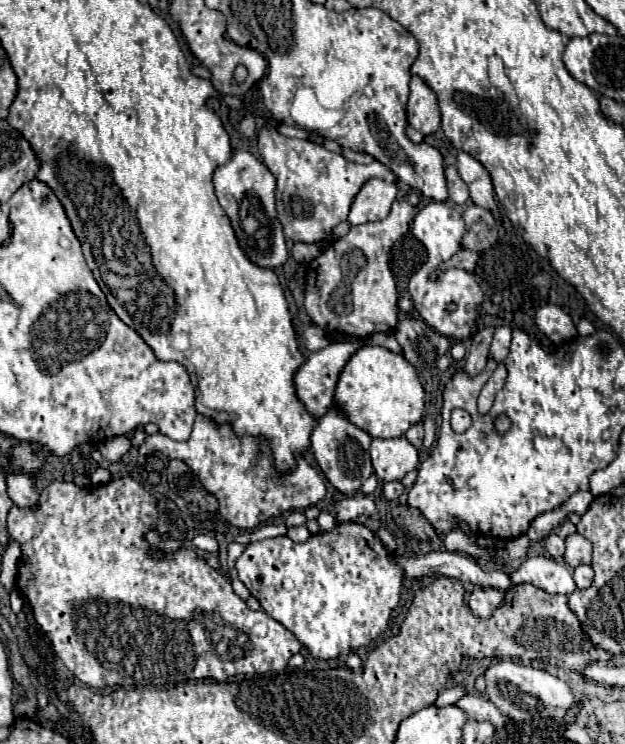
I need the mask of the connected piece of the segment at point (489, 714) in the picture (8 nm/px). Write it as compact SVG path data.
M465 694L461 700L455 702L455 706L459 706L471 720L485 720L491 722L495 728L505 726L505 716L497 712L497 708L493 708L493 704L489 704L489 700L481 694Z

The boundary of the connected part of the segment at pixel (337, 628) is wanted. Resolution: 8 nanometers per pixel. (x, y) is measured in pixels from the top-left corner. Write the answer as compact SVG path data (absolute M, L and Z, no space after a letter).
M357 522L337 524L331 532L315 534L303 544L297 544L287 536L247 544L235 566L239 580L251 590L251 596L261 602L263 610L291 630L311 656L321 660L349 654L383 634L403 590L403 572L395 562L395 554L385 548L377 534Z

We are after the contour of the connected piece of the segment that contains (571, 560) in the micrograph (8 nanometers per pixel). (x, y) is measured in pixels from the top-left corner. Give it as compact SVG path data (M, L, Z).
M571 534L567 540L567 548L565 548L565 560L571 568L577 568L579 564L591 564L591 554L593 554L593 546L591 542L581 536L581 534Z

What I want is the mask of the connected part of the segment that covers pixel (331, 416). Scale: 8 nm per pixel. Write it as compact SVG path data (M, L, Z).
M331 406L331 410L317 420L311 436L311 450L315 454L319 468L323 470L325 478L345 496L359 494L363 480L367 480L373 474L369 444L371 444L371 436L359 430L357 426L353 426L335 406Z

